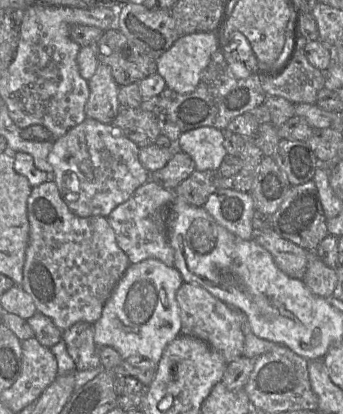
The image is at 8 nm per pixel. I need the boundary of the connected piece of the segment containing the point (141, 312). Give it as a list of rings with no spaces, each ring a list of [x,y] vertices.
[[[146,259],[130,264],[105,303],[100,319],[94,323],[96,345],[113,347],[123,361],[130,356],[142,356],[158,365],[166,346],[181,334],[176,292],[183,282],[180,272],[174,266],[167,266],[157,259]]]

